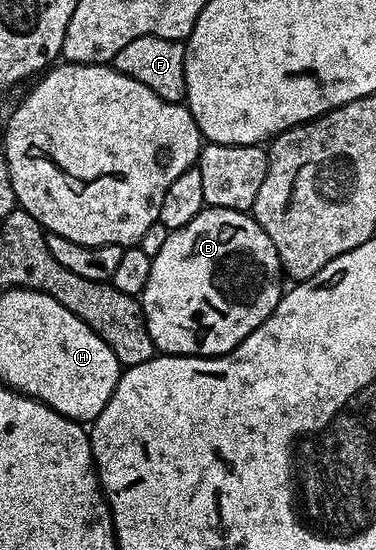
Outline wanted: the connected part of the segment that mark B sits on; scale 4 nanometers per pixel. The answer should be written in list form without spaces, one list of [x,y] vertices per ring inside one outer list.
[[[204,206],[203,211],[197,213],[193,221],[189,221],[189,225],[164,234],[164,236],[163,244],[157,249],[154,248],[149,281],[145,281],[145,289],[141,296],[145,325],[149,329],[149,337],[153,341],[156,352],[165,355],[201,355],[204,357],[229,354],[234,347],[241,345],[241,341],[245,341],[245,337],[249,337],[249,333],[253,333],[253,329],[257,329],[257,325],[261,325],[261,321],[265,321],[265,317],[269,317],[269,313],[273,313],[273,309],[278,305],[285,290],[283,266],[277,257],[277,248],[274,247],[273,241],[269,241],[269,233],[265,233],[265,229],[261,229],[259,222],[248,212]]]

